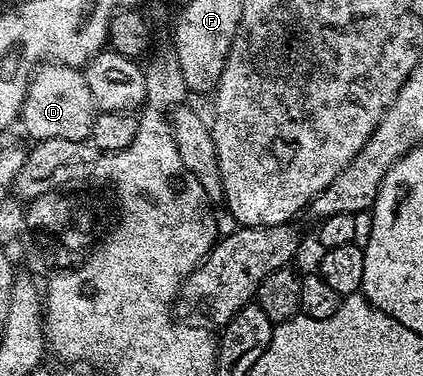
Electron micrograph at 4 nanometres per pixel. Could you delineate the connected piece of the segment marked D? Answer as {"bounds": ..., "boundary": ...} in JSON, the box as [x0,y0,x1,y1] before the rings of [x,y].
{"bounds":[19,61,98,141],"boundary":[[[50,61],[33,72],[33,78],[29,80],[29,91],[21,106],[19,123],[25,126],[24,134],[29,134],[33,141],[83,141],[92,136],[93,122],[98,113],[84,70]]]}

